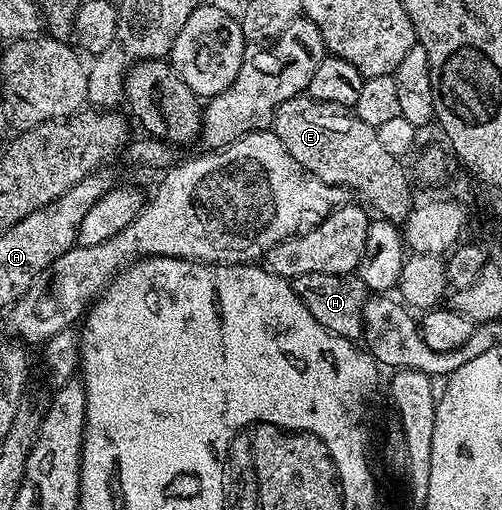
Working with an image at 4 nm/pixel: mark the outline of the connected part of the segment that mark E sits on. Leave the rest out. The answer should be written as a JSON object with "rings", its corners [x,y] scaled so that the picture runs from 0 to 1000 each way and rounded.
{"rings":[[[602,182],[556,204],[542,229],[540,257],[566,282],[576,304],[582,304],[584,312],[590,312],[592,320],[608,327],[627,349],[639,351],[649,363],[667,363],[691,375],[697,371],[707,375],[755,414],[753,420],[769,433],[793,441],[809,433],[823,408],[823,392],[819,394],[819,375],[803,335],[803,320],[769,296],[767,288],[761,288],[749,251],[727,241],[689,208],[625,196]]]}

